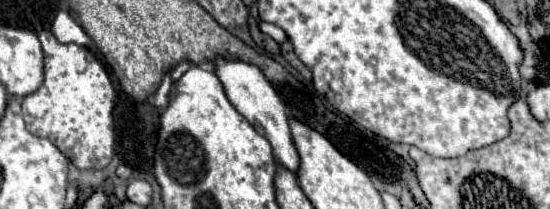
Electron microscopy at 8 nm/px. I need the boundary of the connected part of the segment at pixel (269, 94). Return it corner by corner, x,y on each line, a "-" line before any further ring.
216,58
214,66
216,66
216,76
224,84
226,94
228,94
230,102
236,106
236,110
254,126
254,130
258,134
262,134
272,144
276,162
280,166
284,166
286,170
296,174
298,168
300,168
300,156
298,156
296,146
292,142
292,134
290,134
290,126
288,126
288,114
286,114
286,104
280,100
280,96
272,88
272,84
264,78
264,74
256,66
246,64
246,62

